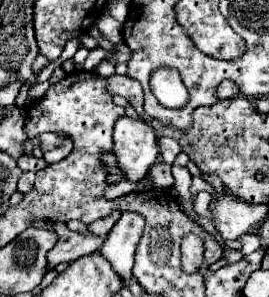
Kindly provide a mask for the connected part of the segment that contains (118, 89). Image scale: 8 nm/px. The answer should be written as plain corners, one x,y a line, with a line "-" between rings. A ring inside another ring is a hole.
110,76
108,78
108,86
110,86
110,92
112,94
120,94
120,96
124,96
132,106
134,106
134,110
140,114
140,110
144,110
142,108
142,104
144,104
144,94
142,94
142,86
134,80
134,78
130,78
130,76

